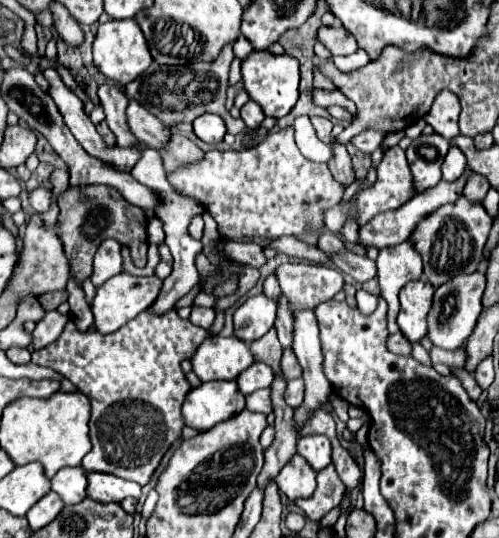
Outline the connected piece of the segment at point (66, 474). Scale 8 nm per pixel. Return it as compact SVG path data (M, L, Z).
M62 468L50 480L52 490L62 498L64 504L76 504L86 498L86 472L84 468Z

